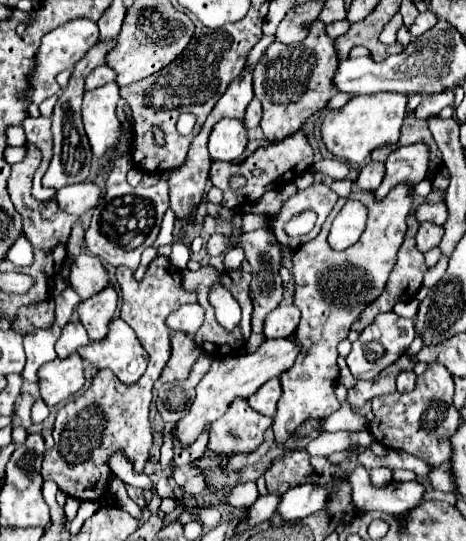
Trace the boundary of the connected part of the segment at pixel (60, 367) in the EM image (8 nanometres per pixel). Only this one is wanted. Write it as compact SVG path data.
M80 354L56 358L38 370L38 388L46 406L56 406L68 400L84 386L84 366Z

